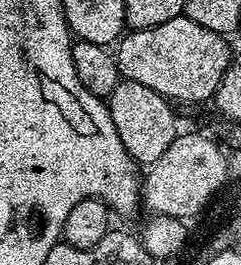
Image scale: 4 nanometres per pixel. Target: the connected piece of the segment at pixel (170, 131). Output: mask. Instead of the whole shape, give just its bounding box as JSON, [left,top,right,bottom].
[107,78,179,166]

